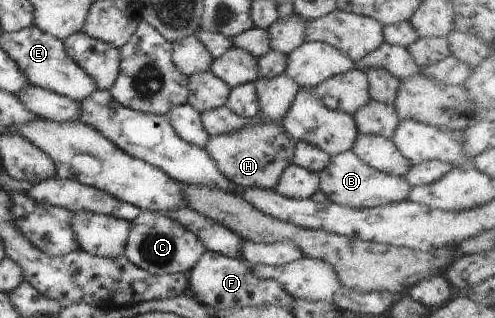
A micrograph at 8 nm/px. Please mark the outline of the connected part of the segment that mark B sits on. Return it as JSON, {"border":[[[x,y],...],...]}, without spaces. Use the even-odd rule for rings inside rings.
{"border":[[[352,150],[331,156],[327,168],[318,175],[321,180],[318,190],[326,196],[326,200],[357,210],[403,202],[408,200],[411,192],[411,186],[405,178],[379,172],[372,166],[366,165]]]}

